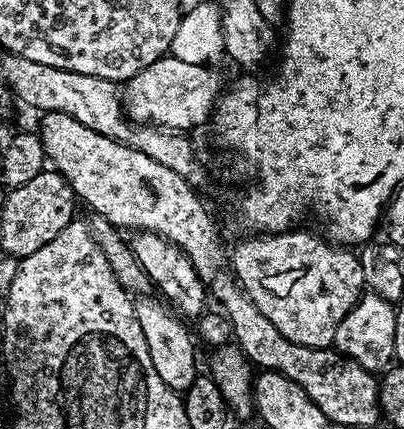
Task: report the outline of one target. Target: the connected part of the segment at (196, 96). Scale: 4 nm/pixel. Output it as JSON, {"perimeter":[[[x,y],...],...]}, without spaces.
{"perimeter":[[[168,54],[160,56],[147,70],[139,70],[139,74],[124,81],[125,115],[135,124],[151,124],[182,134],[188,133],[188,128],[208,125],[223,91],[221,76],[215,69],[208,64],[194,66],[191,62],[179,62],[179,58]]]}

